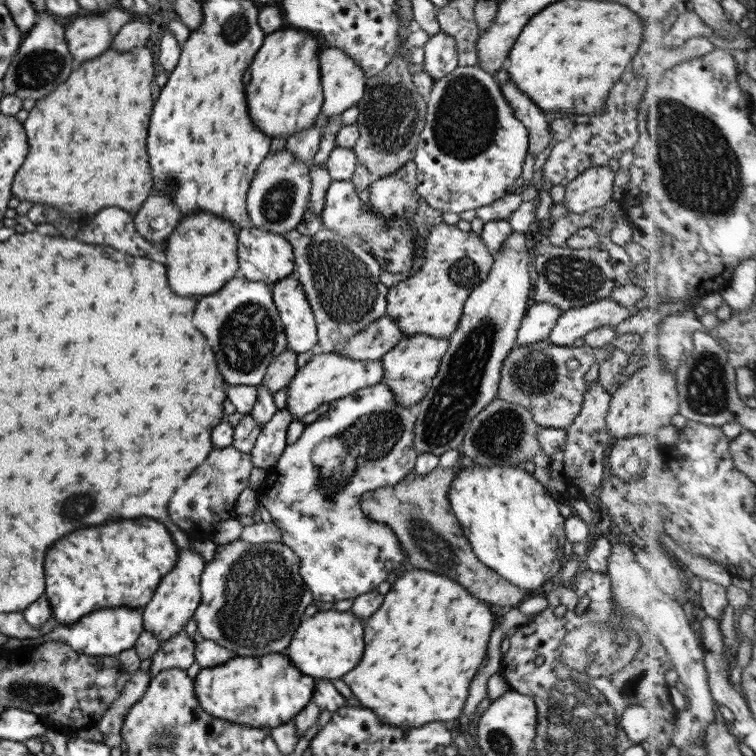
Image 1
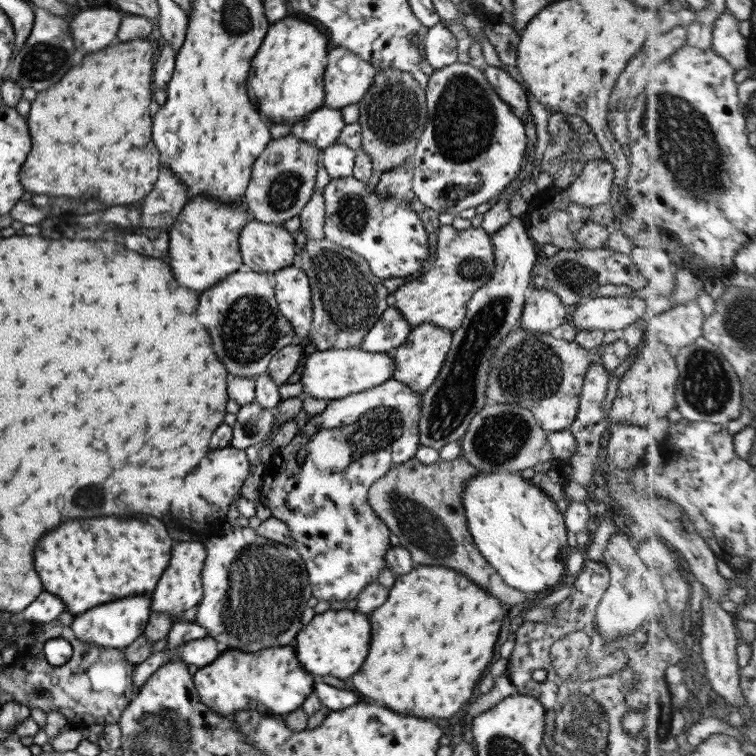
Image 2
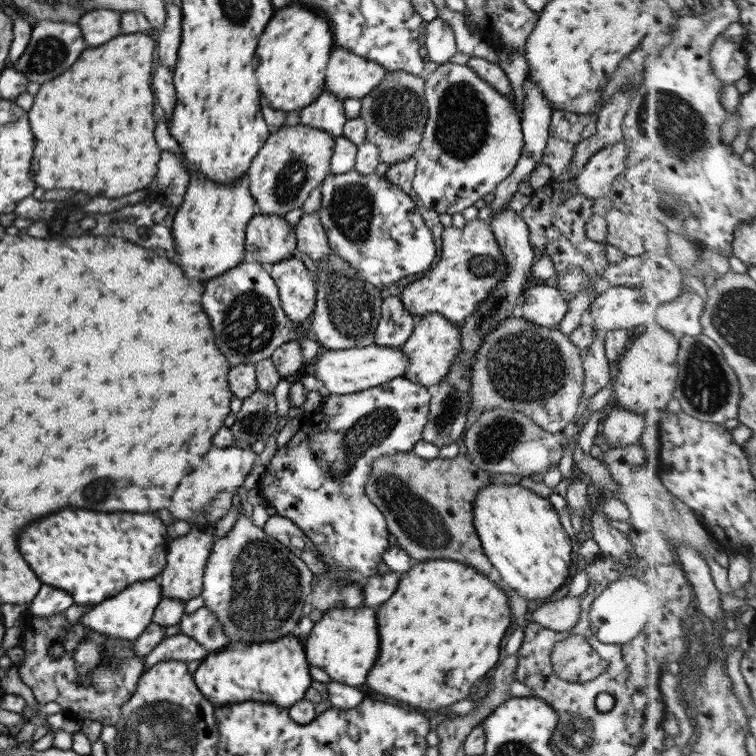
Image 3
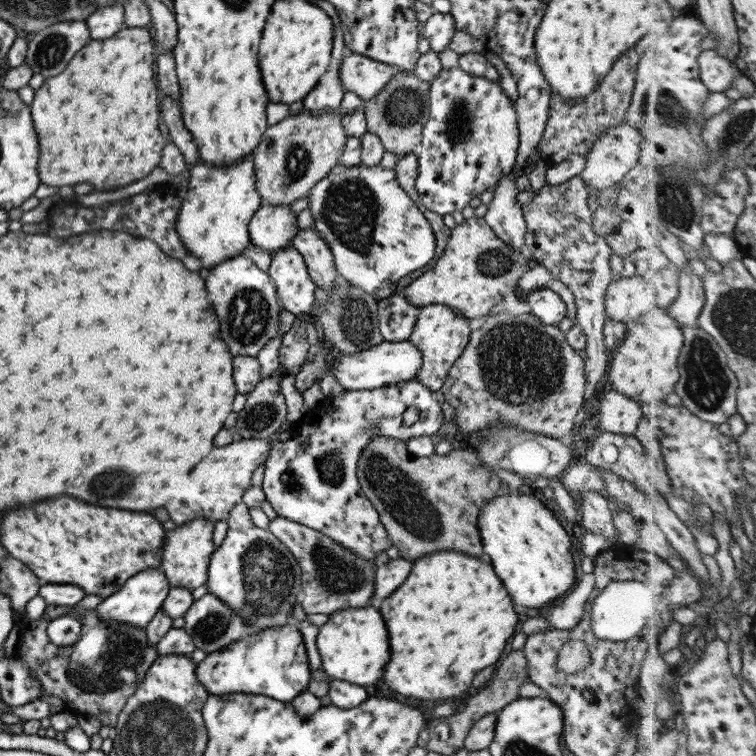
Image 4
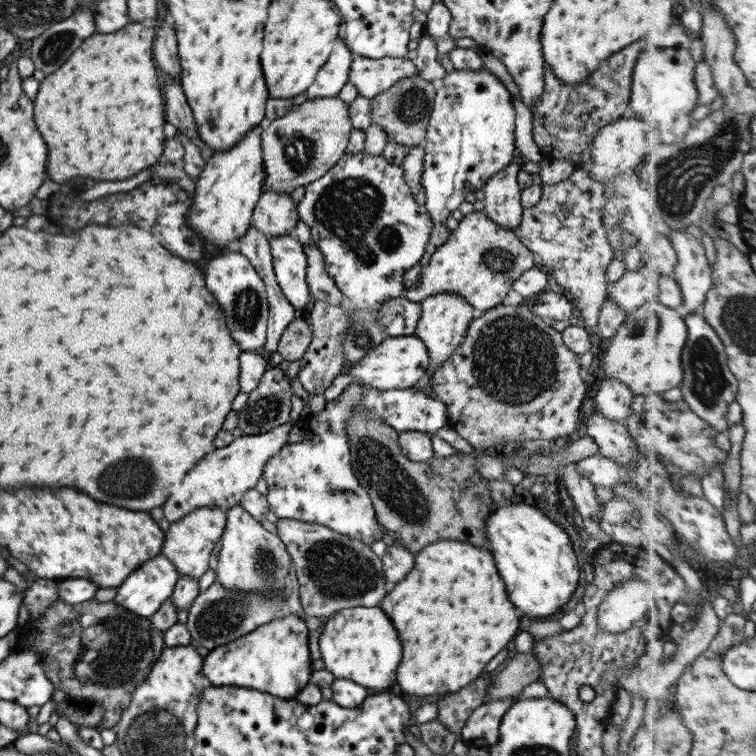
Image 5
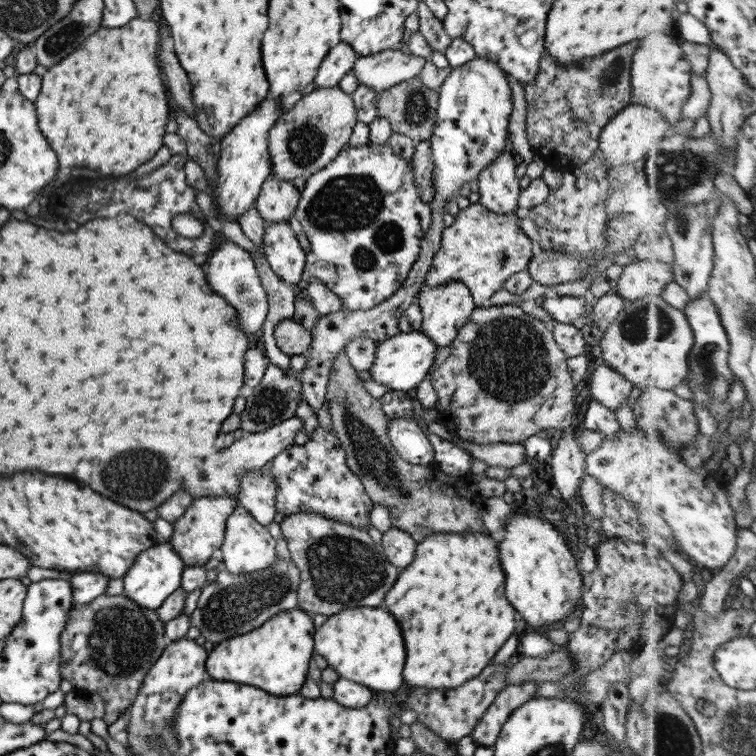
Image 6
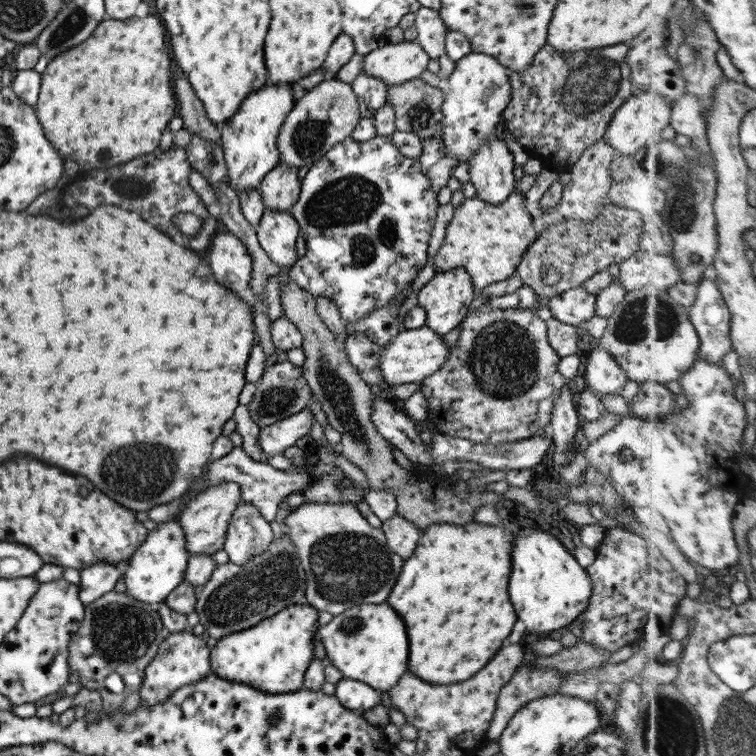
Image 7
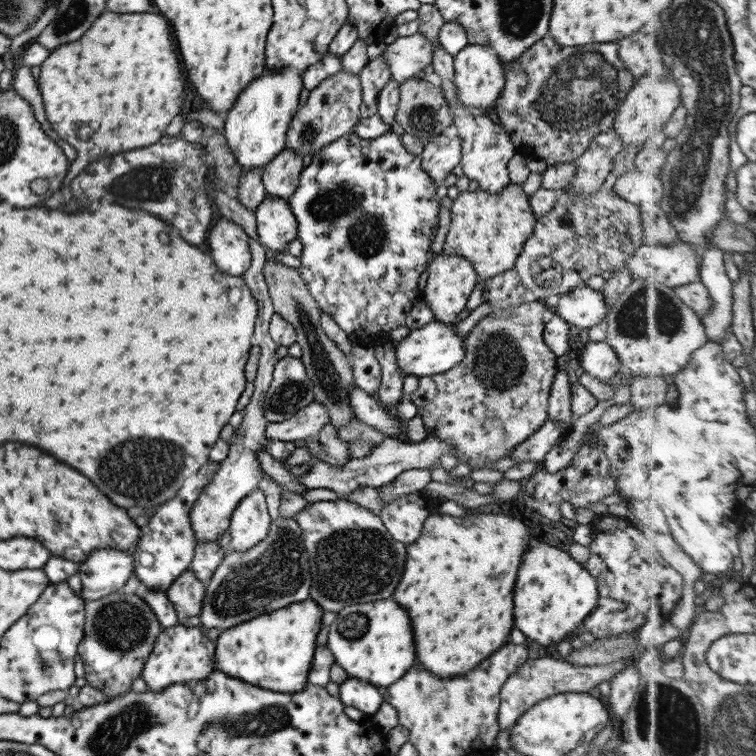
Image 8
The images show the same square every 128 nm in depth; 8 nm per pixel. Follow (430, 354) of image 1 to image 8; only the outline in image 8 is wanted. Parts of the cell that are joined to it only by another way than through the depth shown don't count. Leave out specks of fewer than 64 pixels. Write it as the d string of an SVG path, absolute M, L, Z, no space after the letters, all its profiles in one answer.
M443 252L432 256L427 264L427 278L425 287L420 293L420 299L433 312L433 321L441 324L454 324L457 313L465 308L466 300L479 278L471 266L471 262L463 256L445 256Z

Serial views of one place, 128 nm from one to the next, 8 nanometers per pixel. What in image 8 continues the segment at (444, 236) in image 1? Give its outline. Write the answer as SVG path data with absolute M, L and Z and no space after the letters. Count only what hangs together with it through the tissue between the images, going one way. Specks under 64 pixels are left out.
M511 182L495 194L474 186L461 191L452 200L449 212L451 223L443 240L442 252L445 256L463 256L471 262L481 282L513 268L524 241L531 236L537 222L521 184Z

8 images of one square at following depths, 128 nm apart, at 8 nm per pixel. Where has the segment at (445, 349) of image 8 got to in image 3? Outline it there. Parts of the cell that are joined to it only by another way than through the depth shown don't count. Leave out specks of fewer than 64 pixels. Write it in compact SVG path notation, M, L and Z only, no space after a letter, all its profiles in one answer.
M373 344L363 348L346 348L343 350L320 350L313 364L313 376L323 384L323 388L331 395L346 395L361 392L380 384L389 382L395 377L403 376L407 367L407 356L400 348L375 346Z

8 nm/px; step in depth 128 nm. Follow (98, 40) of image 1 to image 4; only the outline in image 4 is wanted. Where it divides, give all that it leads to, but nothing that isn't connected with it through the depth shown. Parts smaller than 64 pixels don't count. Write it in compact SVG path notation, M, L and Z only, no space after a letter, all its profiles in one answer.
M121 3L96 8L84 18L91 40L105 40L123 29L124 8Z

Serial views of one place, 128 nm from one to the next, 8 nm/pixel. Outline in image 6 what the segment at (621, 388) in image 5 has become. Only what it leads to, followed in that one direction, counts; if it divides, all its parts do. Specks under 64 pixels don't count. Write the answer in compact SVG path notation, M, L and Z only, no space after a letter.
M602 362L587 382L590 396L609 410L617 410L634 390L630 382Z

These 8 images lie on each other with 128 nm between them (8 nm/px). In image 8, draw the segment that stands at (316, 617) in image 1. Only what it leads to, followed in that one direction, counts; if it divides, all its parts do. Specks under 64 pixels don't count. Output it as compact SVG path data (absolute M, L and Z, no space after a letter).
M377 600L367 610L367 604L353 604L336 612L327 632L327 648L351 679L365 681L383 690L401 678L413 664L413 642L407 614L393 600Z

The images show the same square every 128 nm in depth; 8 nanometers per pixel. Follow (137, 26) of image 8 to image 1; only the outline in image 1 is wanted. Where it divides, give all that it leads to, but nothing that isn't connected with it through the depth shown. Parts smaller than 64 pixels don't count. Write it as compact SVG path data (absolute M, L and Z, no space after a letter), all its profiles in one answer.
M135 46L127 52L117 52L109 48L95 60L83 62L51 94L37 100L22 123L29 150L11 183L12 197L19 202L55 206L69 218L91 218L107 206L117 206L134 216L153 188L145 154L145 132L154 106L149 86L153 78L149 49Z

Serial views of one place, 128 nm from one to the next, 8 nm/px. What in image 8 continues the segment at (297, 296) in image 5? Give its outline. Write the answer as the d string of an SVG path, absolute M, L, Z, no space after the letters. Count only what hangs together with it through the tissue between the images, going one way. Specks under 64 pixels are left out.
M271 196L253 210L259 243L271 252L281 252L296 237L297 224L288 202Z

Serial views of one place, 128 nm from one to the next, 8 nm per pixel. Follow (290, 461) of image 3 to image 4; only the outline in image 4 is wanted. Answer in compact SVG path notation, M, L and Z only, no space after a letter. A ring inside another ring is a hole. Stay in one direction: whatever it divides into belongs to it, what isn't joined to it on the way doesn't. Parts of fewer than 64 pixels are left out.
M414 379L382 386L373 390L343 390L333 397L324 397L317 405L321 417L318 421L308 418L298 423L293 435L285 441L275 441L269 449L267 459L263 462L262 491L264 499L269 502L276 516L280 516L304 527L322 532L335 544L344 546L351 554L369 560L373 563L375 556L391 546L391 539L387 536L378 512L360 488L355 468L361 450L367 448L373 436L387 436L395 440L406 442L409 438L419 436L433 436L443 423L443 414L439 402L431 398L431 391ZM409 408L415 410L417 420L405 424L403 412Z

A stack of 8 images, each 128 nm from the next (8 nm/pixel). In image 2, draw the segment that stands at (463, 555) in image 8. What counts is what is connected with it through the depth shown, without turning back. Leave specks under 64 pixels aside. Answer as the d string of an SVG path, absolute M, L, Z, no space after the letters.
M419 566L412 568L409 574L395 578L395 584L389 588L385 604L375 608L369 614L371 624L371 642L369 652L355 676L351 676L351 686L365 698L379 702L381 707L403 716L421 719L449 718L465 704L474 699L471 696L473 686L481 674L486 674L493 658L493 644L501 628L501 604L479 590L473 582L459 576L447 568Z

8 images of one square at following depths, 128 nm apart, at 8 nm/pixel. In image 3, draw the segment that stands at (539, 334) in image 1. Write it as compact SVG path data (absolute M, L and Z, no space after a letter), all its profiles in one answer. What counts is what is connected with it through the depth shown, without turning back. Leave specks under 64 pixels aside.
M543 282L524 289L522 300L521 318L532 326L553 329L567 312L563 294Z

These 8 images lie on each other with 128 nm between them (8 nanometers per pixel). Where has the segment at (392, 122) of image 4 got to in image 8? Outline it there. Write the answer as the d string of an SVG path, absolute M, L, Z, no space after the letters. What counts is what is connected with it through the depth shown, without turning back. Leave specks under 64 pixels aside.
M411 78L398 86L394 121L424 142L452 124L452 116L441 89L423 79Z

